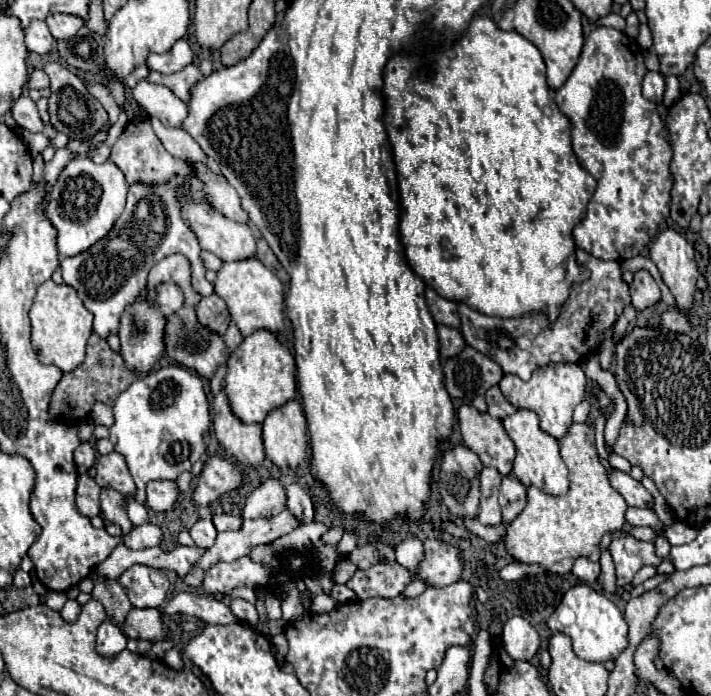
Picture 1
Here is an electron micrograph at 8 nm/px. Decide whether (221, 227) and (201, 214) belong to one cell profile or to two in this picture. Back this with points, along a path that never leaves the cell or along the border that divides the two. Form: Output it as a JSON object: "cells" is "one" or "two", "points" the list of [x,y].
{"cells":"one","points":[[210,223]]}

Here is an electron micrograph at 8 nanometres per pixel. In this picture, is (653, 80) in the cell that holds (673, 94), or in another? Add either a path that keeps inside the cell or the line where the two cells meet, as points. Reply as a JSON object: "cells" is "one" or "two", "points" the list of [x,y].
{"cells":"two","points":[[660,106],[660,103],[663,101],[663,96],[666,88],[664,76]]}

